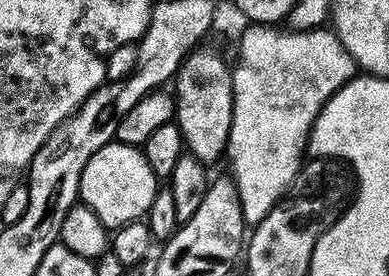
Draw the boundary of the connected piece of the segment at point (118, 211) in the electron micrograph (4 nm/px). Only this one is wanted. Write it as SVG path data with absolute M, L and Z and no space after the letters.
M114 140L99 148L99 152L87 160L87 168L83 168L81 177L79 198L84 205L93 209L106 228L116 228L144 219L158 189L159 178L153 174L144 153L138 147Z

